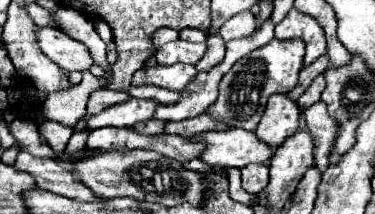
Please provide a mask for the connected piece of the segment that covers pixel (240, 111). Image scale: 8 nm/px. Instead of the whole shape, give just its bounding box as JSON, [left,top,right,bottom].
[207,39,305,131]

